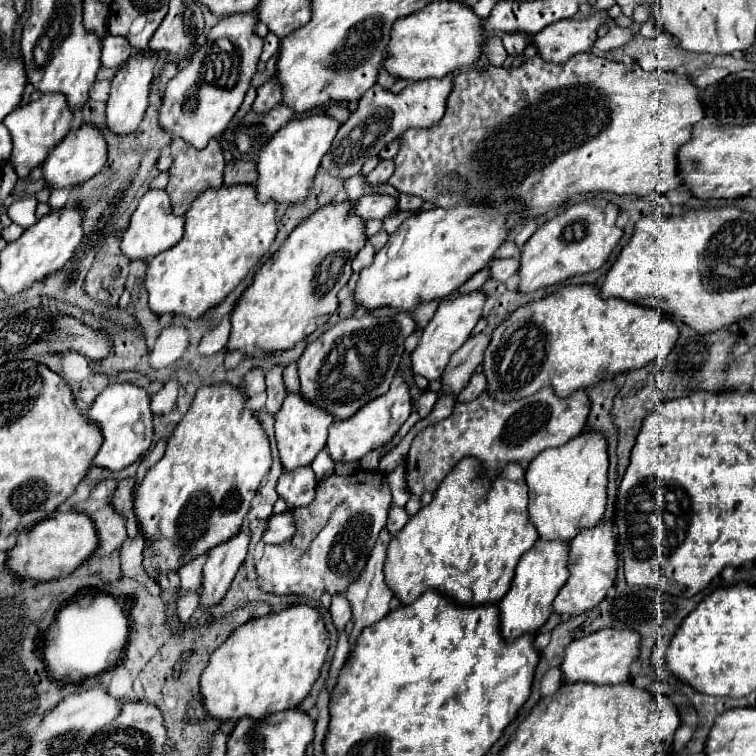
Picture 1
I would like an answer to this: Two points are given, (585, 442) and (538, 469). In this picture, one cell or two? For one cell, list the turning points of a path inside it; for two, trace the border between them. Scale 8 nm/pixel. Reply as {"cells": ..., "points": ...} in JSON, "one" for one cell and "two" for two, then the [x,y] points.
{"cells":"one","points":[[561,460]]}

